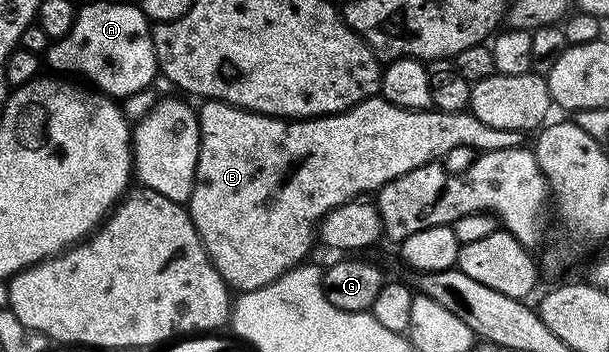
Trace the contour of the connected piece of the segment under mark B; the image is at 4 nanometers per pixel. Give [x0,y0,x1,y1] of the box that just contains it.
[187,97,523,293]

